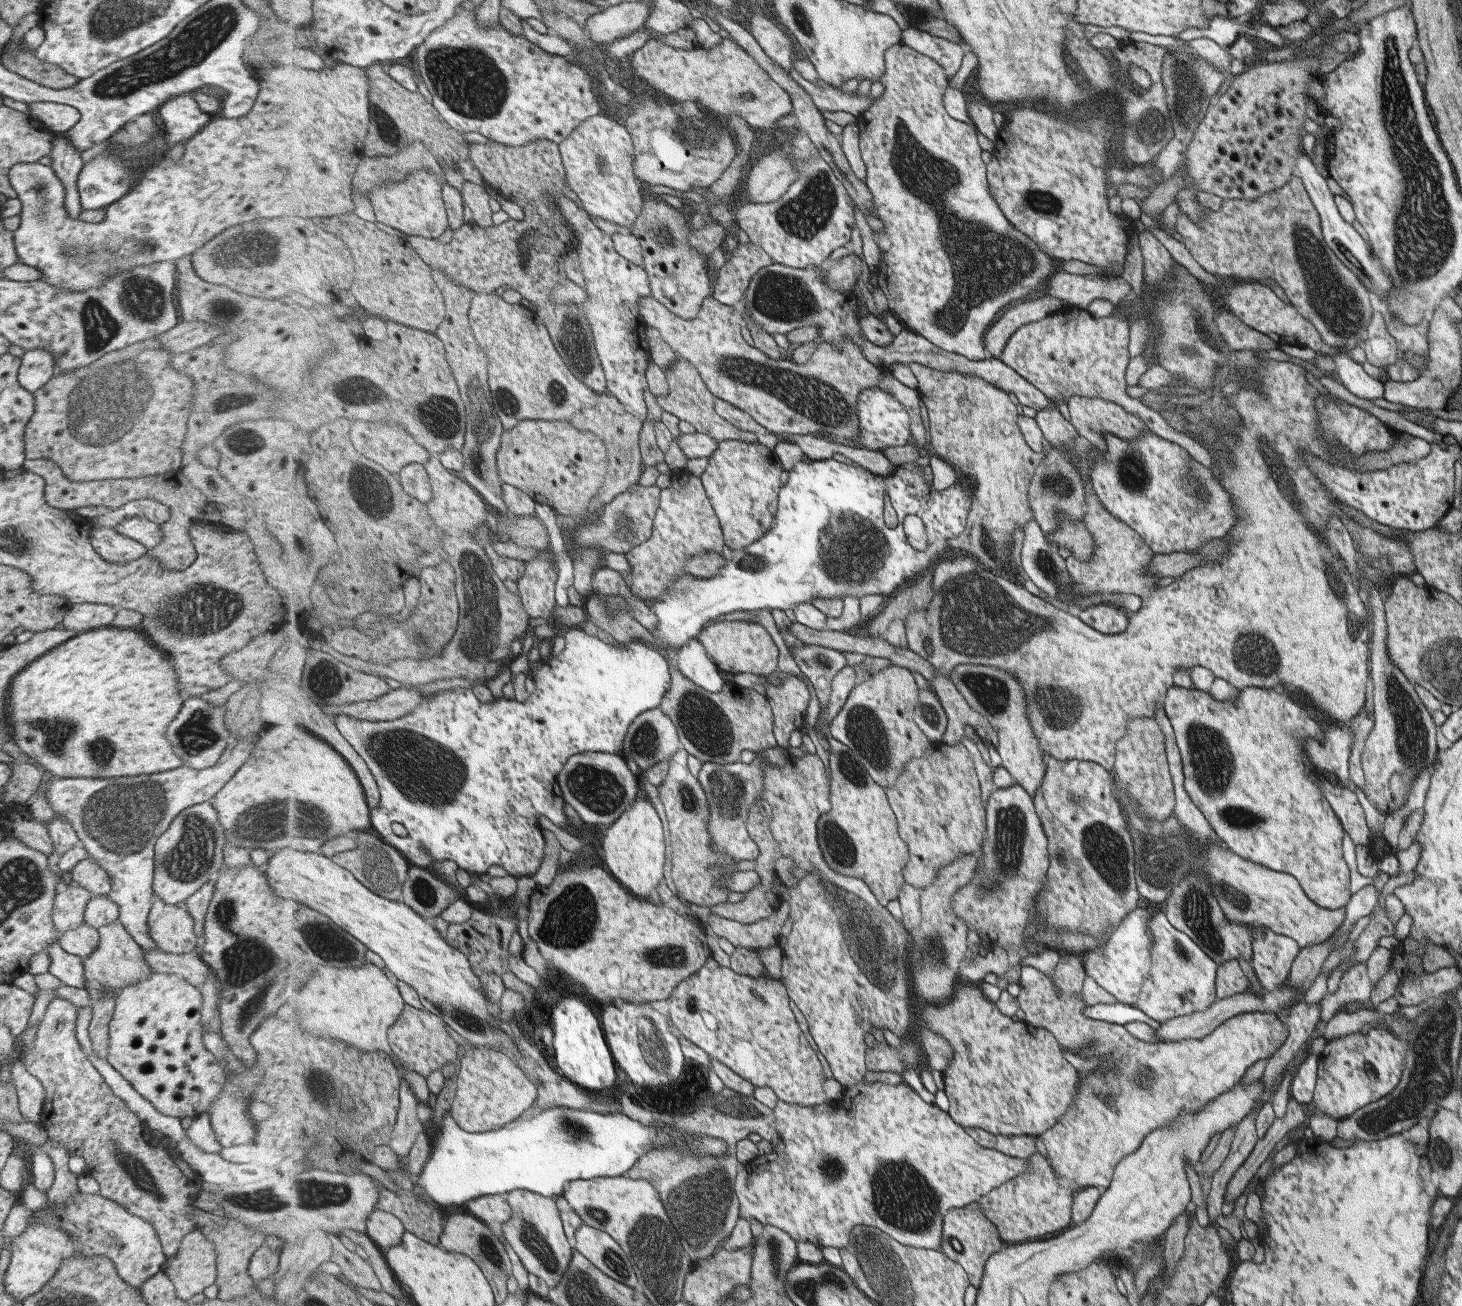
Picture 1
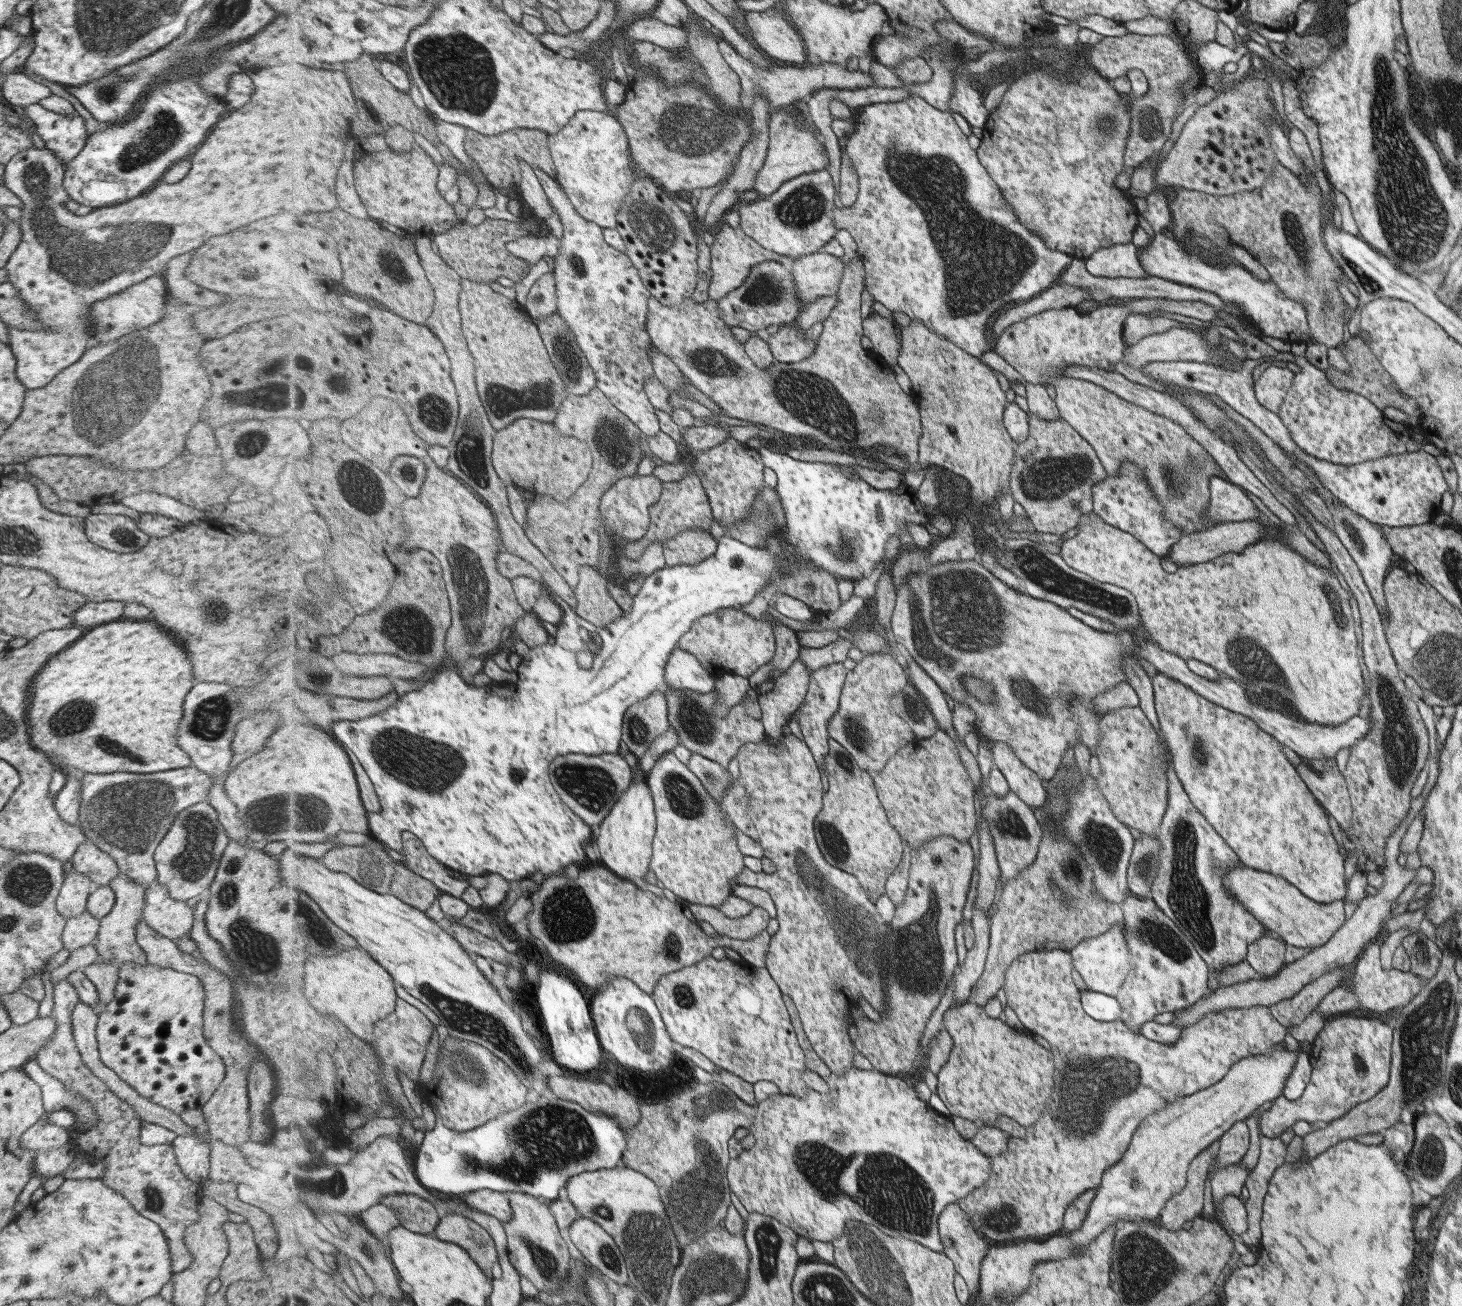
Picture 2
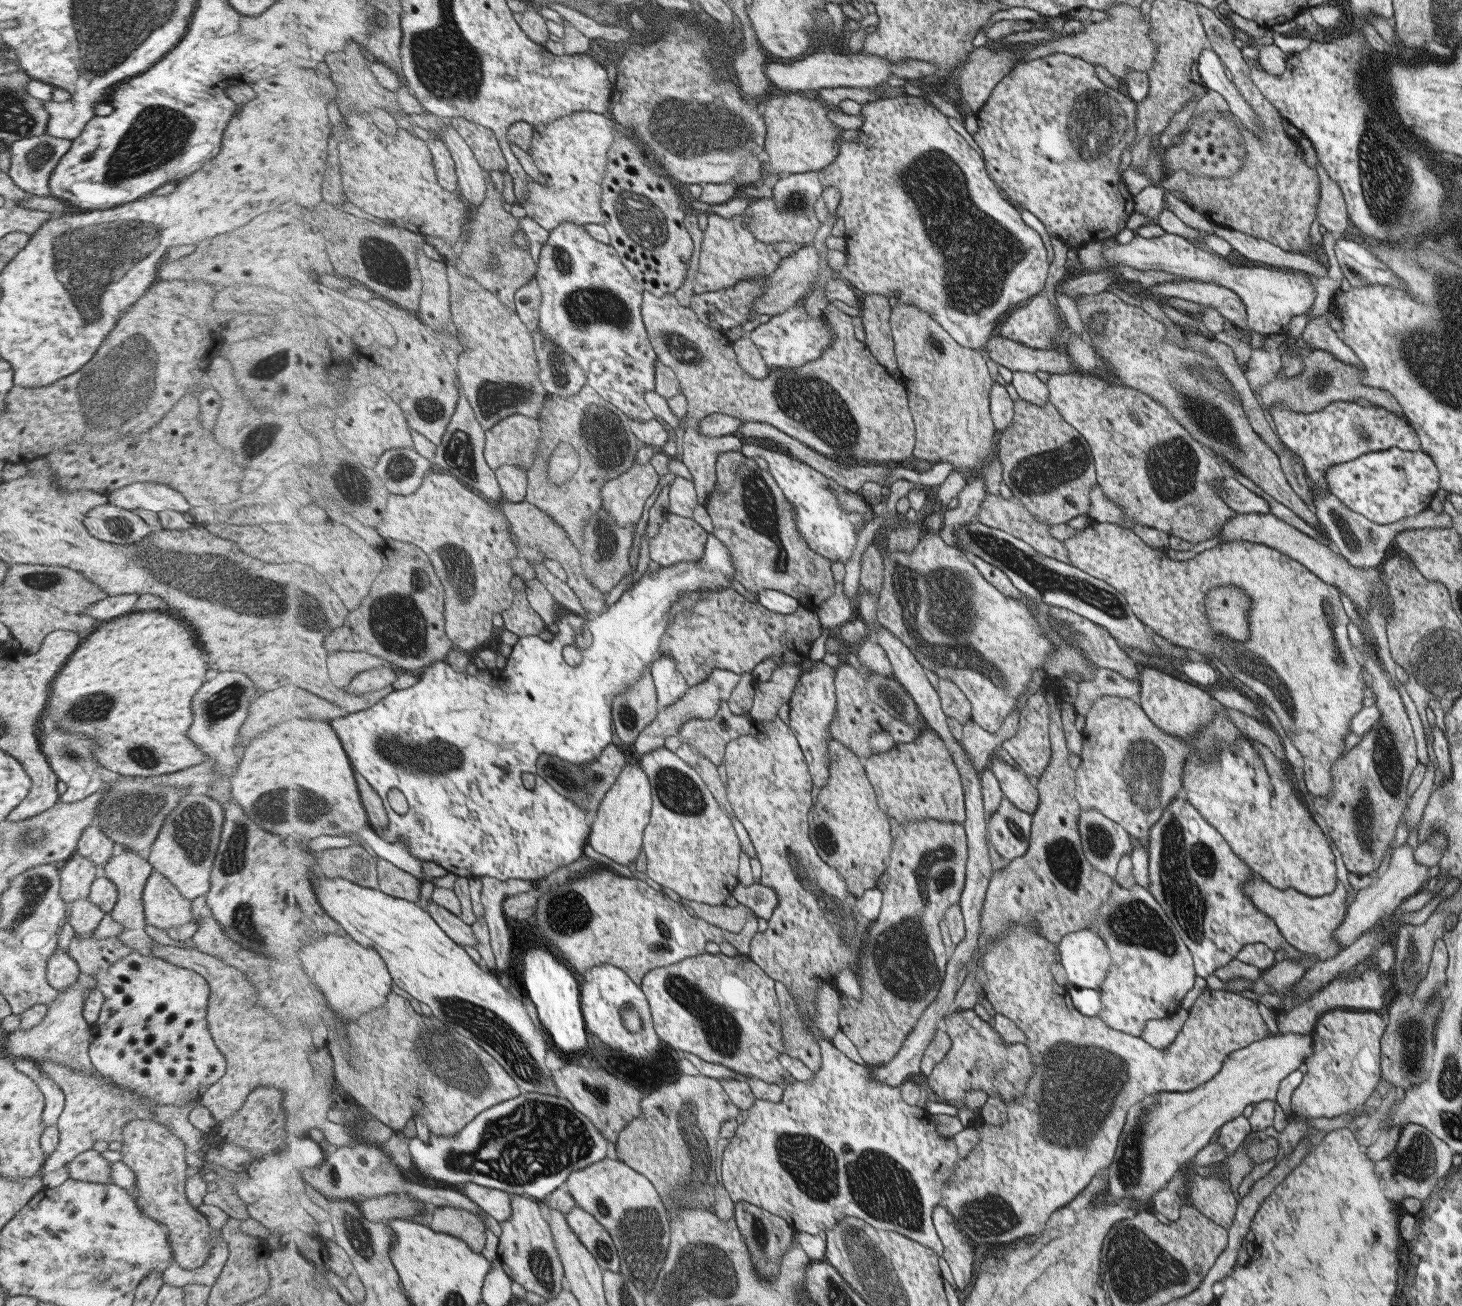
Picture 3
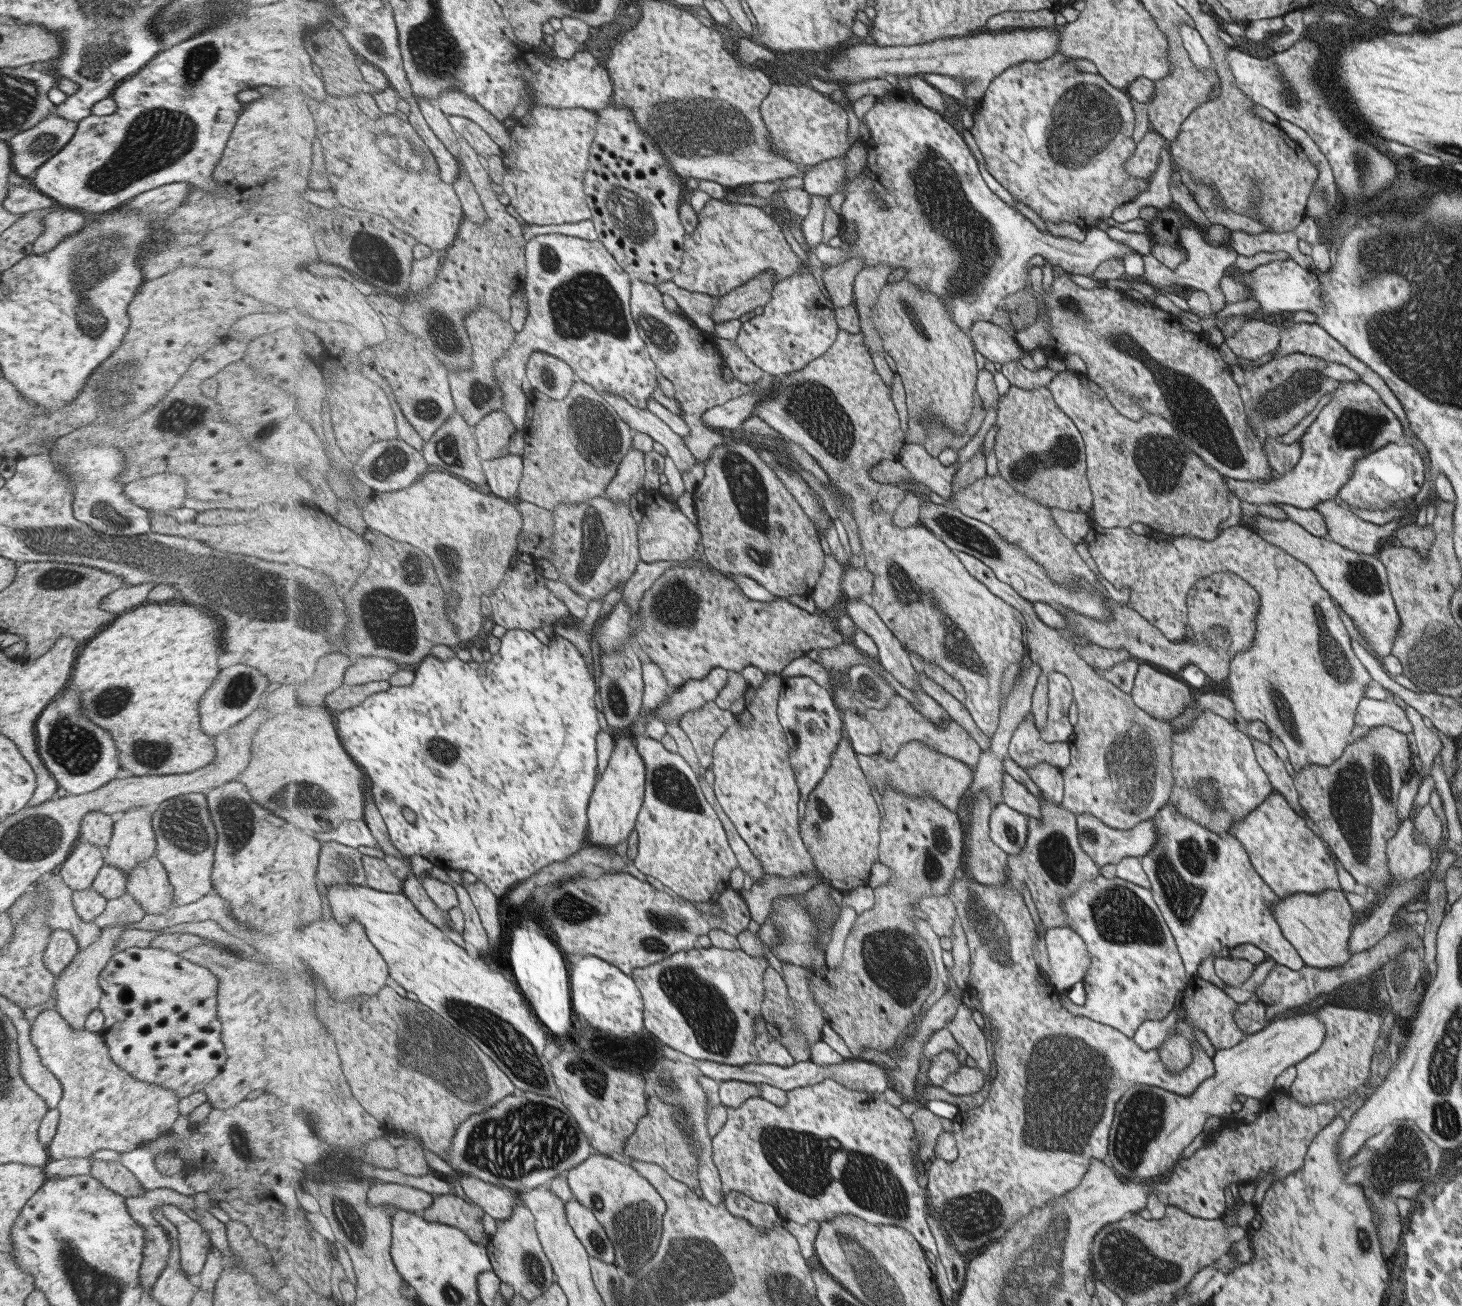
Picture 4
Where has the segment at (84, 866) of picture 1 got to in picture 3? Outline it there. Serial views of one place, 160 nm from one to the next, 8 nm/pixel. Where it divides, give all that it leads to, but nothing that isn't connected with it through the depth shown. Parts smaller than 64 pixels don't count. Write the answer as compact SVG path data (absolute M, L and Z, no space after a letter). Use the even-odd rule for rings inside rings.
M91 822L88 826L83 827L75 853L83 859L89 859L89 862L93 863L94 866L105 865L111 859L115 848L111 839L102 833L102 828Z

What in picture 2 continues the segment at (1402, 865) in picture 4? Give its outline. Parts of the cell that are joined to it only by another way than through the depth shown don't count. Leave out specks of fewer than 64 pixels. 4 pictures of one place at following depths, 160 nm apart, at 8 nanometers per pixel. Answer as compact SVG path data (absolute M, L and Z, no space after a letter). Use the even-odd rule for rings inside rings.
M1431 706L1429 707L1417 707L1417 712L1421 716L1421 721L1425 726L1427 732L1427 739L1429 740L1429 771L1427 774L1426 782L1422 788L1420 795L1409 800L1409 812L1405 814L1405 818L1401 820L1395 830L1391 832L1387 837L1384 838L1383 856L1384 867L1381 870L1383 876L1383 884L1377 890L1376 895L1365 896L1357 904L1357 908L1353 911L1353 914L1349 919L1346 920L1345 924L1342 924L1334 935L1323 945L1313 947L1311 951L1305 954L1303 957L1296 959L1291 963L1285 963L1280 970L1275 974L1267 978L1251 979L1245 982L1238 982L1237 984L1231 984L1229 986L1219 986L1210 994L1207 994L1205 998L1201 998L1195 1004L1185 1007L1180 1011L1176 1011L1174 1014L1167 1017L1170 1024L1174 1024L1179 1029L1187 1028L1191 1025L1195 1025L1198 1018L1202 1018L1209 1012L1217 1012L1218 1010L1224 1010L1224 1008L1251 1008L1252 1006L1272 1006L1277 1004L1281 1000L1291 998L1296 992L1301 990L1302 986L1309 984L1309 981L1314 978L1319 978L1322 974L1329 972L1331 968L1341 966L1342 964L1349 964L1355 962L1356 957L1365 948L1365 944L1372 942L1374 937L1378 934L1379 928L1385 919L1390 919L1392 916L1391 909L1394 908L1395 900L1401 891L1403 886L1407 886L1411 880L1414 879L1415 871L1404 867L1400 867L1397 862L1397 856L1400 853L1398 848L1399 842L1405 834L1407 827L1418 815L1422 809L1424 802L1426 801L1427 794L1434 787L1435 781L1438 775L1438 758L1441 746L1435 738L1435 723L1439 720L1439 717L1433 715Z

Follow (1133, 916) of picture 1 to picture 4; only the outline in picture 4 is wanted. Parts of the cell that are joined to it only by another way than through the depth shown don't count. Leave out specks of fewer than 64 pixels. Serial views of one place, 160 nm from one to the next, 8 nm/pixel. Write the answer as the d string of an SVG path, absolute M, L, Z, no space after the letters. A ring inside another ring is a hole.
M1047 928L1045 948L1051 971L1047 973L1055 988L1065 993L1070 986L1082 982L1091 963L1091 956L1084 940L1071 928Z

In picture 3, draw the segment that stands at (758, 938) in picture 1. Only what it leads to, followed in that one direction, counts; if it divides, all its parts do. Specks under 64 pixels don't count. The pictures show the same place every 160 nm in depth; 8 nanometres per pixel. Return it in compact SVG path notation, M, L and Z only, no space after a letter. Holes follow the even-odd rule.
M680 897L679 903L685 905L686 908L703 920L735 933L741 932L745 928L750 916L757 915L753 909L741 903L737 908L731 908L726 904L711 906L682 897Z

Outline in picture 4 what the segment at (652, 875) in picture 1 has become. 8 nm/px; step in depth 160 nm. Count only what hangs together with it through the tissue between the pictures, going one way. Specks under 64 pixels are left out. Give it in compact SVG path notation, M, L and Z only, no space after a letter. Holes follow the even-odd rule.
M612 732L615 751L603 777L598 778L594 794L590 798L590 826L588 840L592 845L606 848L628 842L631 833L637 829L638 816L646 802L646 764L638 752L635 737L630 732Z

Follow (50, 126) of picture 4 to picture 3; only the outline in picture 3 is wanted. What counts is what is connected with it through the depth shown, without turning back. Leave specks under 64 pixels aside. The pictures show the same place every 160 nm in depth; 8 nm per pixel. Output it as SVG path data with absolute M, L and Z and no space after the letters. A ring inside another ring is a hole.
M45 132L39 136L31 136L9 143L7 148L10 153L9 168L6 175L10 177L13 184L35 196L50 196L48 180L50 172L55 168L59 159L67 152L70 141L64 138L55 138Z

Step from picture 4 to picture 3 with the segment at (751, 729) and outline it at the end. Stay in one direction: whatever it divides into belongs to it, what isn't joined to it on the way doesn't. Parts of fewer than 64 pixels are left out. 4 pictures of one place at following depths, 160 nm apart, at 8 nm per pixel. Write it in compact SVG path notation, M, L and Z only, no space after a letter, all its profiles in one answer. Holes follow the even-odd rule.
M784 716L775 718L775 721L767 722L754 722L755 733L739 736L737 739L731 741L727 745L727 753L725 753L725 761L723 765L726 768L727 773L727 792L729 792L729 800L731 801L732 807L737 818L745 825L748 830L750 837L752 838L756 852L758 854L758 860L762 867L761 878L758 882L765 886L770 886L779 897L777 908L774 910L773 916L767 920L767 927L763 932L757 932L755 938L751 940L751 952L749 952L749 958L754 960L771 978L776 981L786 984L791 993L793 993L793 1000L797 1004L797 1010L801 1013L804 1021L808 1026L811 1024L817 1026L816 1016L818 1016L818 1002L820 986L826 983L835 985L835 980L838 974L846 968L850 968L856 973L857 979L861 979L861 972L865 970L863 968L863 956L865 956L865 946L869 944L869 934L871 934L872 922L869 922L867 918L860 914L858 907L858 900L860 896L857 896L855 892L851 892L851 885L847 882L847 877L843 876L842 872L839 872L839 868L832 868L831 864L823 862L821 856L817 854L813 842L811 842L811 836L809 836L809 812L813 808L813 778L810 774L810 765L805 760L805 754L797 740L792 729L787 726L787 722Z

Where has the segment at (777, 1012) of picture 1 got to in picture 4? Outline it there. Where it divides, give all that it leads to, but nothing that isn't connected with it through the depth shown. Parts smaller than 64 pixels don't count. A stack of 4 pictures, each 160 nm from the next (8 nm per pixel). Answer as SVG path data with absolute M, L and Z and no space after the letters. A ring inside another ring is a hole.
M696 946L651 966L636 968L632 977L637 981L645 1002L646 1028L661 1043L678 1050L685 1059L692 1061L712 1060L731 1066L745 1066L760 1060L753 1049L753 1042L757 1038L757 1019L763 1015L763 978L769 967L765 957L749 956L741 949Z

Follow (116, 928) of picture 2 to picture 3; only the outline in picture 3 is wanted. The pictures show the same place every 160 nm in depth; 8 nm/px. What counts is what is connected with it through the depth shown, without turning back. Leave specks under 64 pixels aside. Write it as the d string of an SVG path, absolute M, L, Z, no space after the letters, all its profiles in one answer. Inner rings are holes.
M117 847L113 852L111 859L104 866L104 876L110 880L116 888L117 898L113 908L110 910L112 920L122 926L120 933L116 935L125 946L128 946L132 952L138 952L141 956L147 956L152 949L153 940L145 933L145 922L142 905L142 890L149 874L153 868L147 863L144 856L139 857L137 853L131 853L125 847Z

